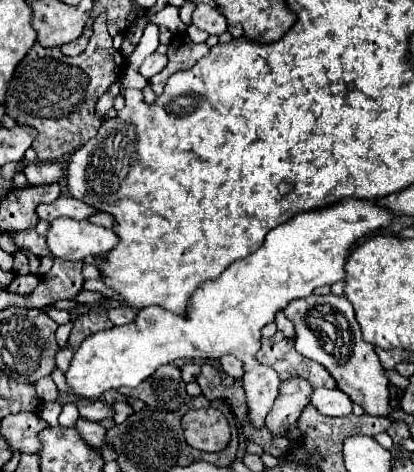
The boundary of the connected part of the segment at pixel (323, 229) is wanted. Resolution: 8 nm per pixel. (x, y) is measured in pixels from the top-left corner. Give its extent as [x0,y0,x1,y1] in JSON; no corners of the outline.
[65,200,393,428]

